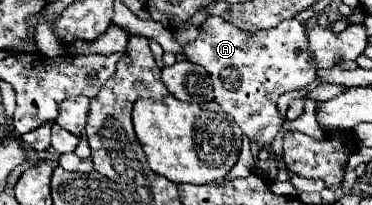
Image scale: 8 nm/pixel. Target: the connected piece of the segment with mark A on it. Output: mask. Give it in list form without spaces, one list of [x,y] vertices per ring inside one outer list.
[[[211,16],[199,26],[197,40],[185,46],[185,56],[209,72],[215,100],[259,148],[271,146],[285,124],[285,118],[277,108],[277,98],[287,90],[305,88],[317,76],[307,30],[297,20],[281,22],[277,28],[249,34],[219,16]]]

